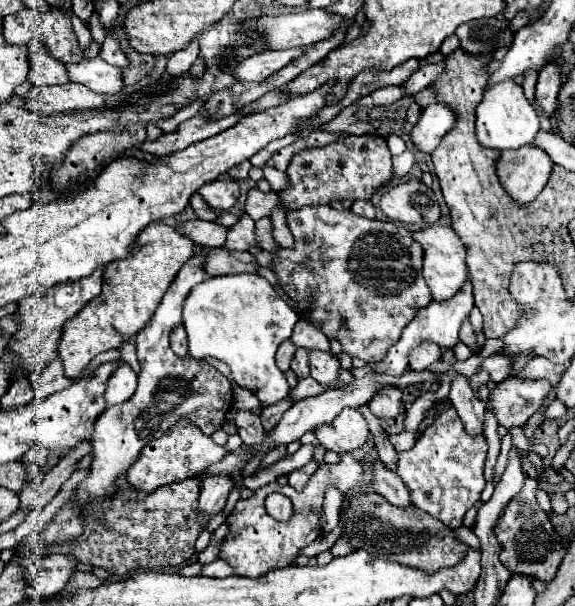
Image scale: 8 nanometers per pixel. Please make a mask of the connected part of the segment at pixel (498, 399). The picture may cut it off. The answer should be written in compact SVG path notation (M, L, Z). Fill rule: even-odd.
M508 377L498 383L488 397L488 409L498 419L498 425L512 429L522 427L550 395L552 385L546 379L518 379Z

